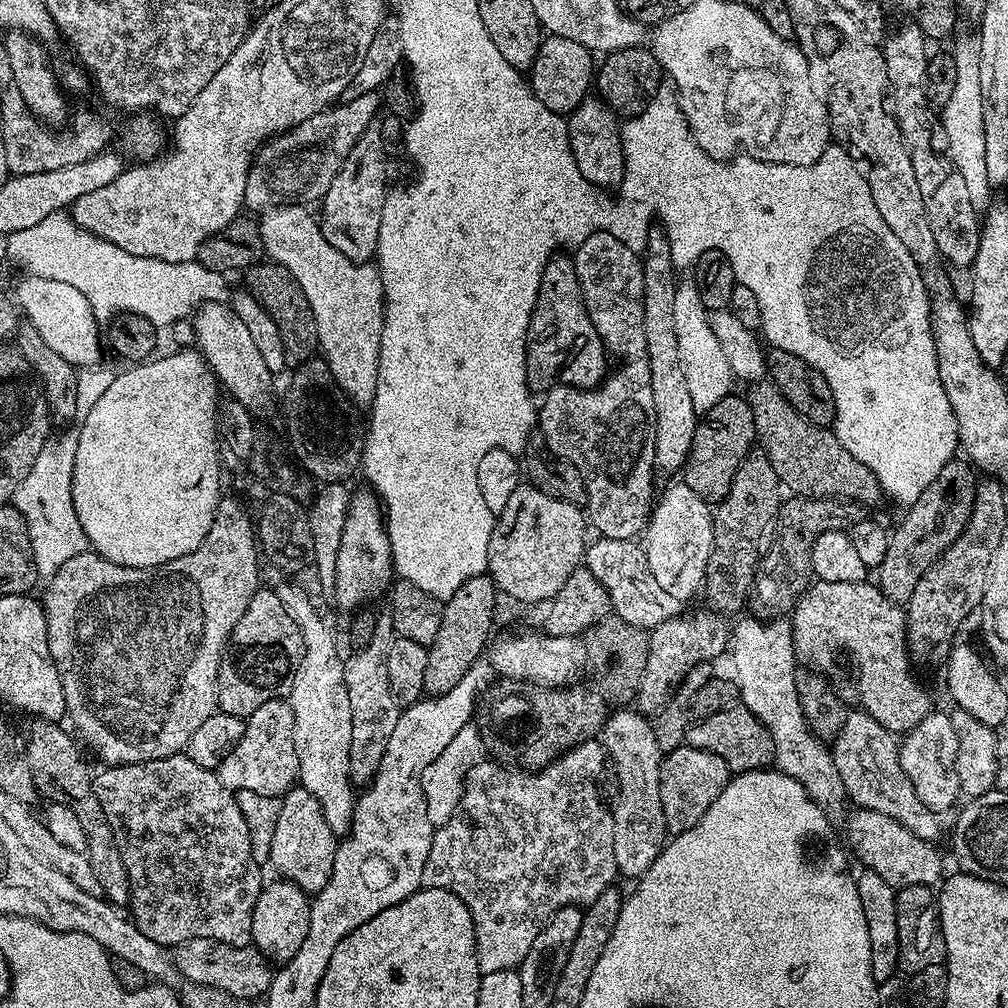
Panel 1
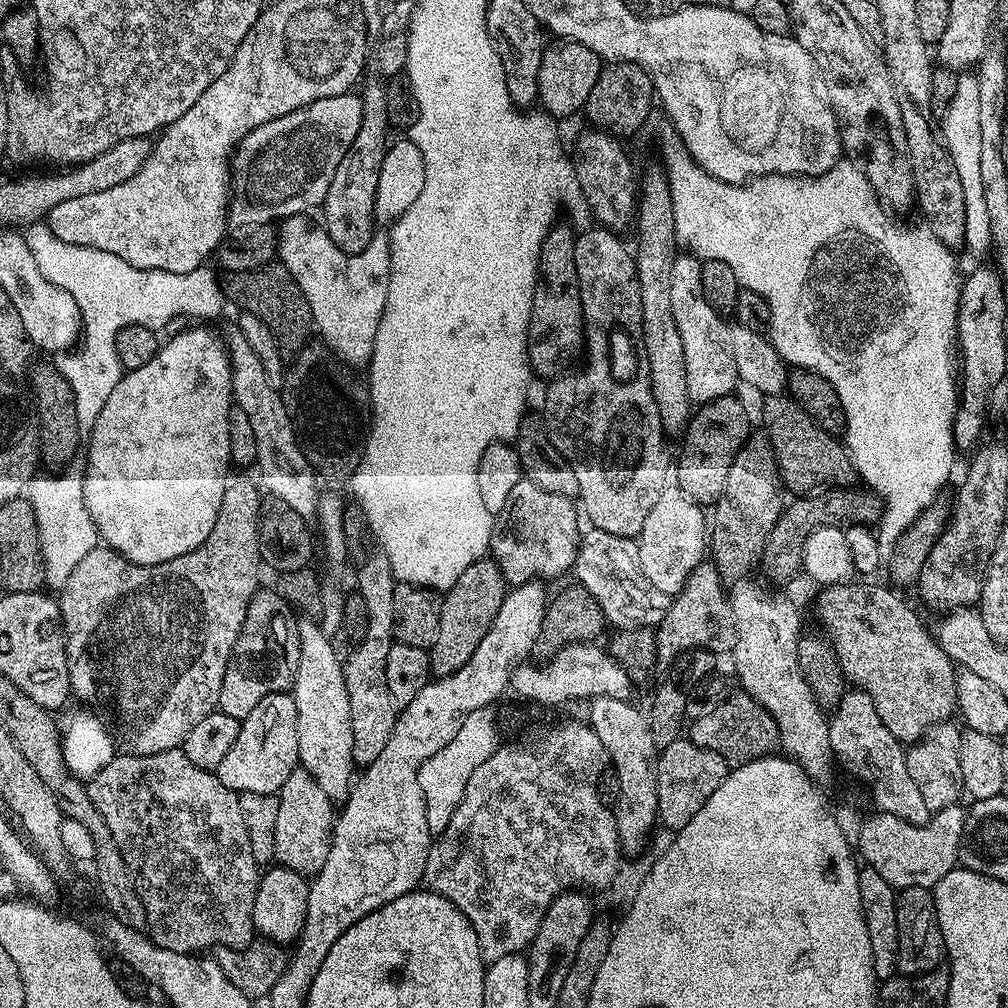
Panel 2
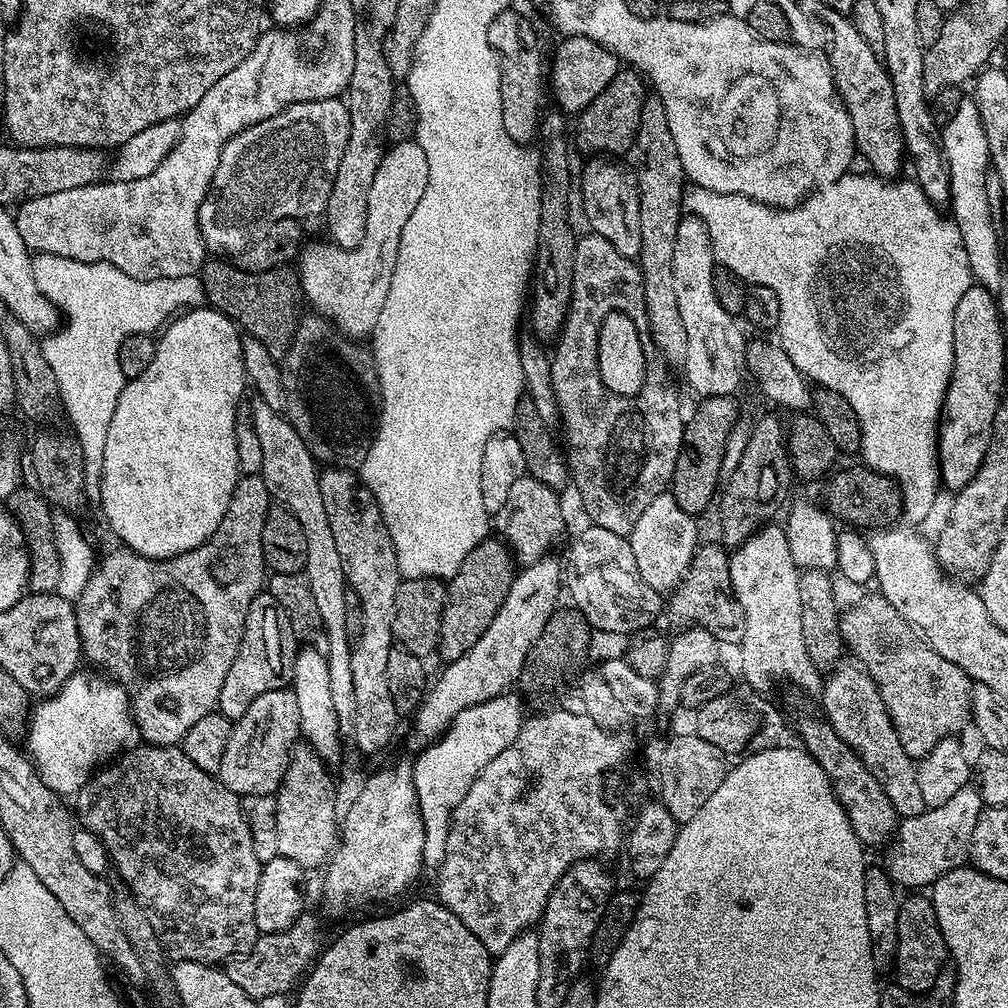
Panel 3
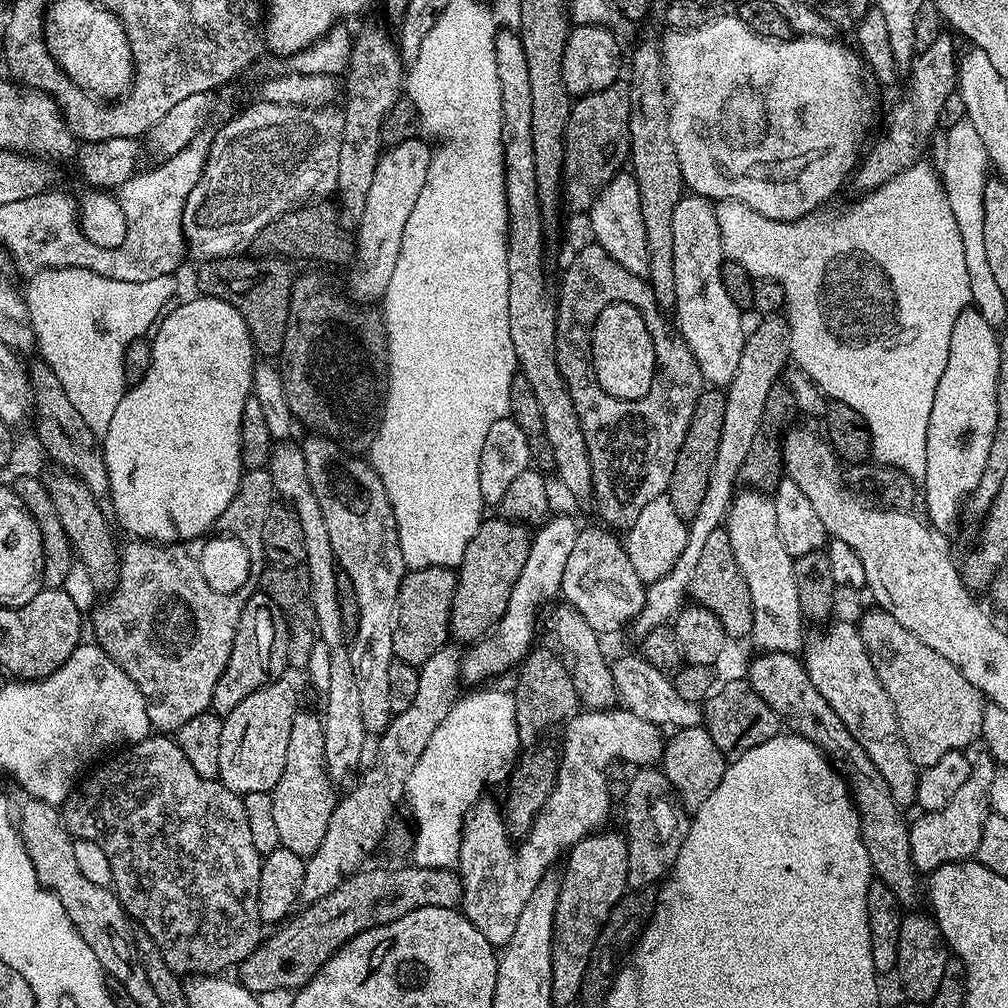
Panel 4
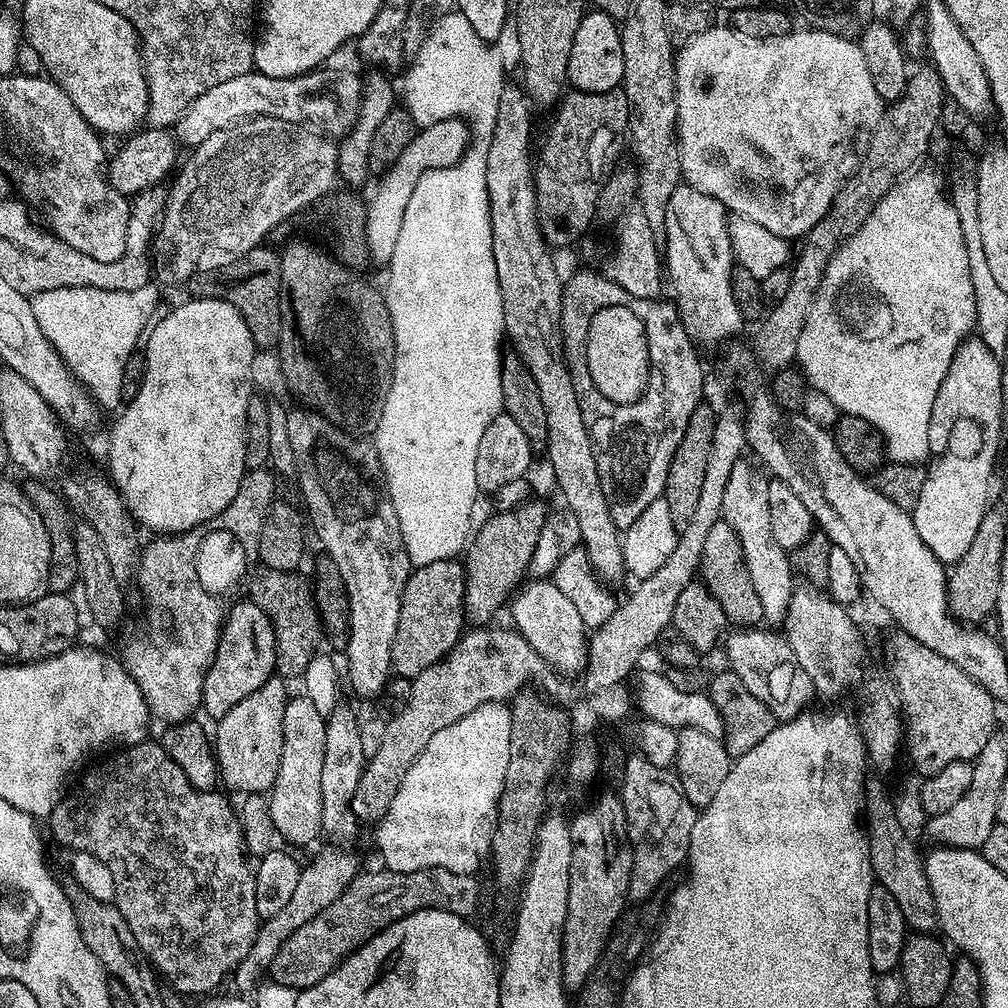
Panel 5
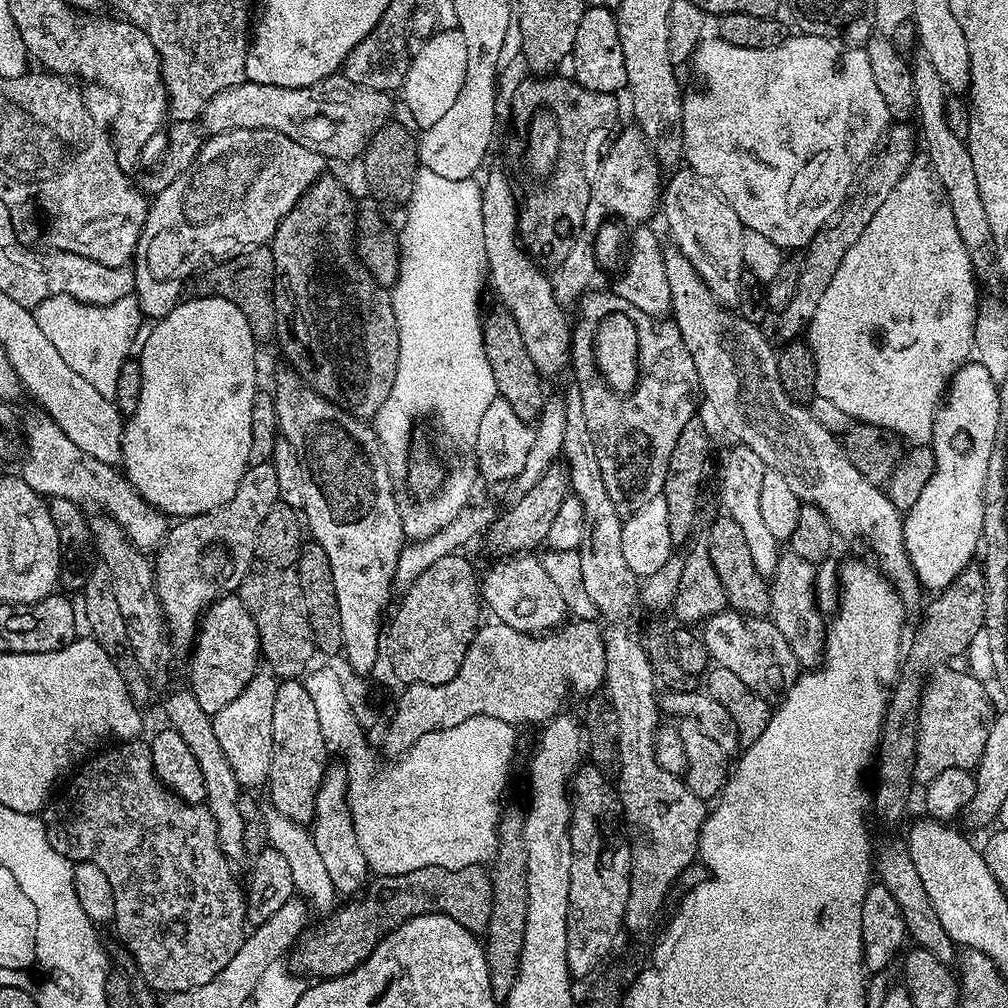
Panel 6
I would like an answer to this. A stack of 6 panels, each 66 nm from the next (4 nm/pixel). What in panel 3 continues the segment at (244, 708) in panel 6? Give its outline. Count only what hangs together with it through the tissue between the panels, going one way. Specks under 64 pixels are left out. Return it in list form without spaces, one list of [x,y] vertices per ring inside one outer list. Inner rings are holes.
[[[291,687],[270,690],[262,694],[262,698],[254,698],[250,710],[232,725],[230,742],[226,742],[226,754],[222,754],[218,773],[220,783],[241,798],[273,795],[280,788],[292,750],[301,736],[298,702]]]

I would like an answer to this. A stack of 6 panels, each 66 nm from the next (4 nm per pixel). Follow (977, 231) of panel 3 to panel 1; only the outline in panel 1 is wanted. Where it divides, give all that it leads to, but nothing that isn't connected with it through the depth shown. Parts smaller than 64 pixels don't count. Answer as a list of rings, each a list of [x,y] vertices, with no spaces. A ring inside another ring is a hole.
[[[975,43],[960,44],[954,49],[954,55],[958,79],[954,85],[954,95],[942,109],[946,138],[950,142],[948,153],[952,155],[954,166],[958,166],[966,182],[970,202],[984,206],[989,203],[990,185],[986,178],[986,134],[982,131],[982,81],[981,75],[978,74],[980,50]]]

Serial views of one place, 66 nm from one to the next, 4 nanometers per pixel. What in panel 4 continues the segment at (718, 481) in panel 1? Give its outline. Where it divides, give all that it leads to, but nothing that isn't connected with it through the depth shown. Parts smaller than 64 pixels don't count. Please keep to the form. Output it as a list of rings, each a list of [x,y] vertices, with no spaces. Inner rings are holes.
[[[720,390],[701,391],[694,406],[694,414],[690,418],[690,426],[686,430],[686,438],[682,438],[678,458],[674,462],[674,474],[670,474],[666,493],[670,498],[670,506],[674,506],[678,513],[678,518],[686,522],[692,520],[702,507],[706,485],[710,482],[710,470],[714,470],[714,458],[718,454],[718,442],[722,438],[722,418],[726,418],[725,393]]]

